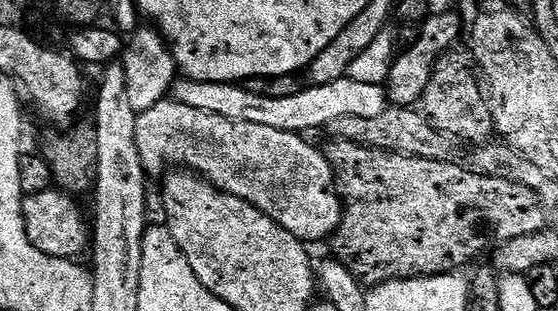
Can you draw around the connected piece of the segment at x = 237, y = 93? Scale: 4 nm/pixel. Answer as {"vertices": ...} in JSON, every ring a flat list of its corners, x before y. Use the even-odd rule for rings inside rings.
{"vertices":[[179,78,173,85,173,96,185,106,193,106,193,110,209,110,209,114,221,114,221,118,229,118,233,122,253,122,257,126,273,126,273,130,300,134,307,134,310,128,326,129,337,118,373,118,389,107,389,92,383,84,357,82,348,78,328,84,304,86,297,94,293,94,293,98,265,98,261,94,253,94,248,88,235,82,222,84,221,82]]}

